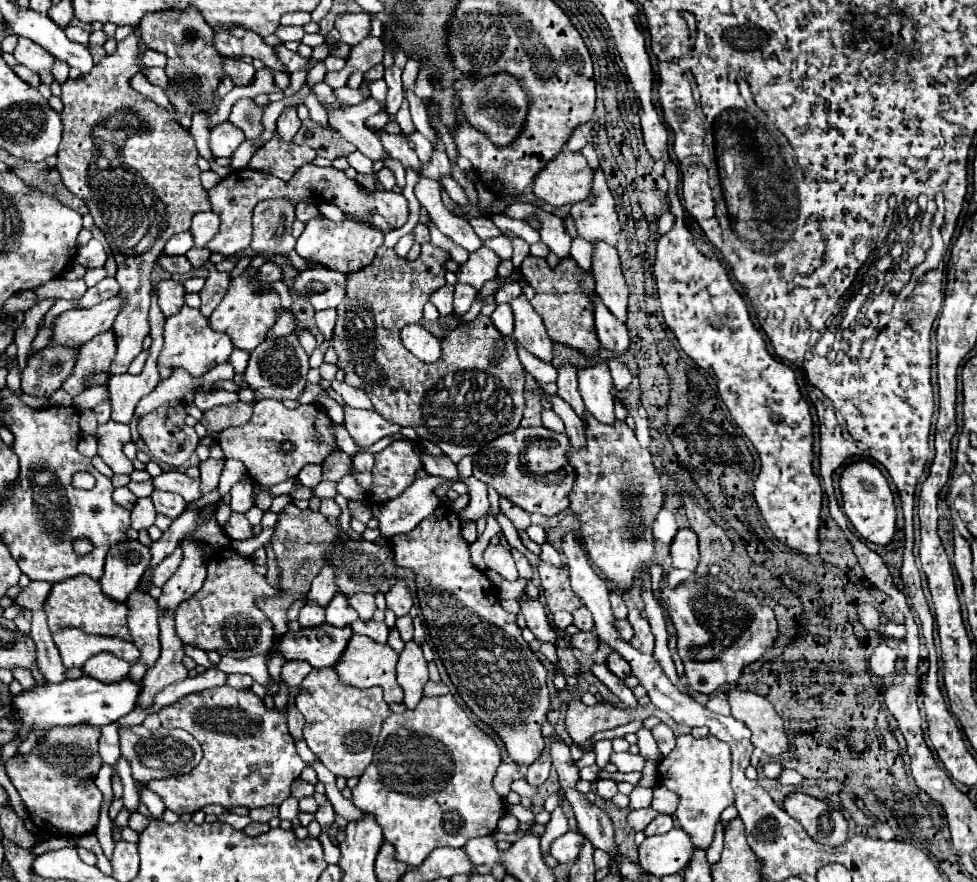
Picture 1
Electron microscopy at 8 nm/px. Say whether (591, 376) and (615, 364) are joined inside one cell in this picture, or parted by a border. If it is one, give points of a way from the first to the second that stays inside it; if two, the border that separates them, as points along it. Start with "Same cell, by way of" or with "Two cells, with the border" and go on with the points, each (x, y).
Two cells, with the border (609, 364), (609, 369), (614, 380), (616, 395)

